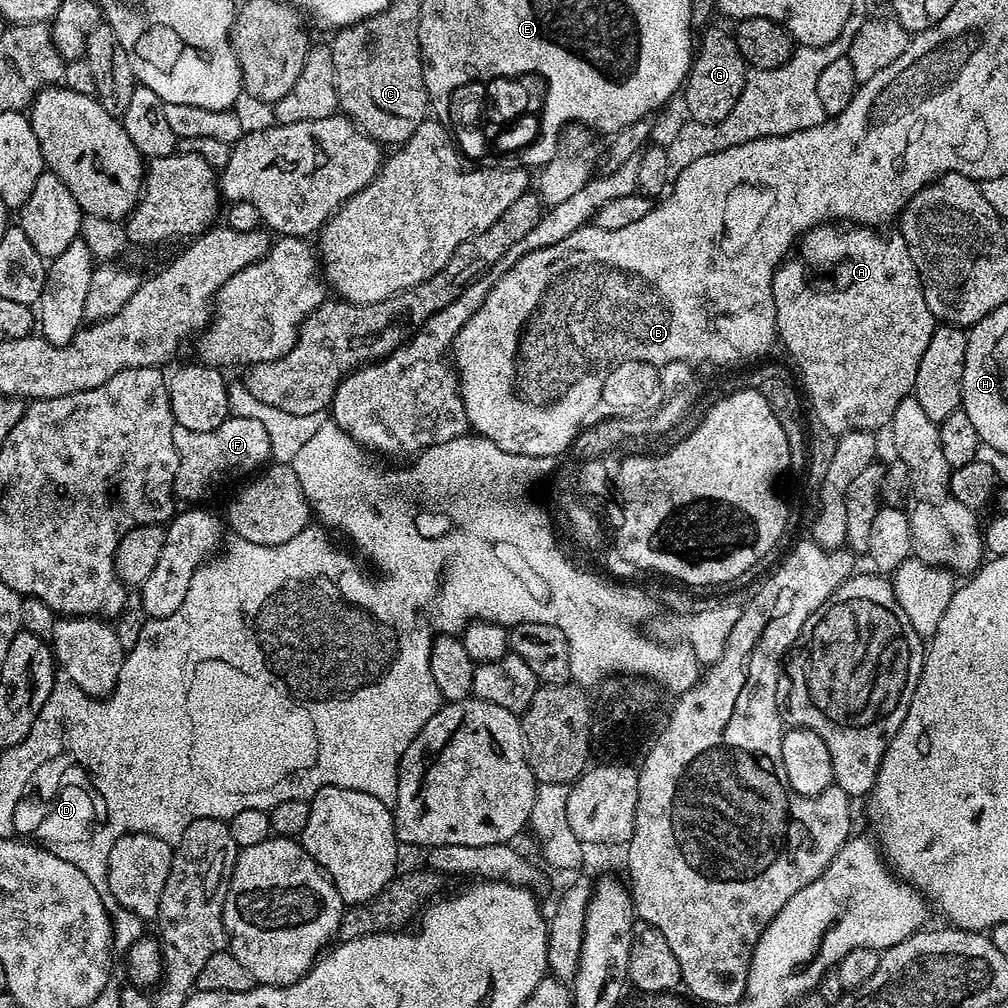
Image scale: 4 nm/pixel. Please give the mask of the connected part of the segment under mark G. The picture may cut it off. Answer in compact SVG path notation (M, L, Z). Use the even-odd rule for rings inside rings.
M708 28L704 37L699 37L698 47L694 52L692 68L682 85L684 104L693 121L698 124L717 124L722 122L734 110L748 80L750 69L738 50L738 42L731 31L724 28Z

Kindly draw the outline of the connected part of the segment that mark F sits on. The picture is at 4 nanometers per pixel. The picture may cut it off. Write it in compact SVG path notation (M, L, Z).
M236 414L229 415L226 422L210 431L189 430L186 426L176 424L173 439L179 466L173 495L179 501L186 501L186 504L200 504L228 482L257 471L256 468L262 463L265 465L271 457L268 429L267 423L255 420L252 416Z

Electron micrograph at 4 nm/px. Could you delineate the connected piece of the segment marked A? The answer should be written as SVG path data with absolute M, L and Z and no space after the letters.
M821 226L818 228L812 228L811 231L807 232L807 234L799 241L798 251L795 253L795 256L797 255L796 260L792 260L793 258L785 259L784 263L776 269L776 274L772 279L772 293L774 294L774 302L776 303L776 330L778 333L779 343L781 345L784 343L785 350L792 355L793 362L800 367L801 377L799 376L799 379L802 381L802 388L806 393L807 403L810 405L810 408L810 403L812 403L812 408L816 411L813 412L814 418L818 422L822 422L822 426L826 426L826 430L830 430L832 435L837 438L843 436L845 432L854 432L857 430L877 430L876 428L882 427L883 424L884 427L891 425L892 415L897 409L898 404L902 402L903 399L907 398L907 396L913 395L916 386L916 379L918 378L918 366L922 362L922 354L926 354L926 346L930 346L930 338L938 326L938 321L936 317L932 315L930 306L926 306L926 298L924 297L924 291L922 290L920 275L914 266L914 262L910 258L910 250L908 249L908 245L904 243L904 237L899 234L893 234L893 236L879 236L876 232L879 231L872 226Z

